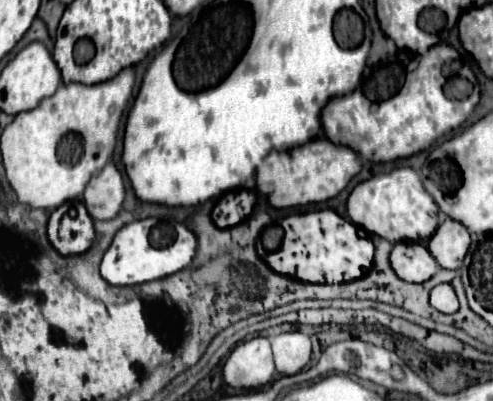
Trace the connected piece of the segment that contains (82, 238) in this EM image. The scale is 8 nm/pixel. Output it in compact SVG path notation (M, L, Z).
M81 200L65 202L49 216L49 242L61 256L83 254L95 238L93 220Z

